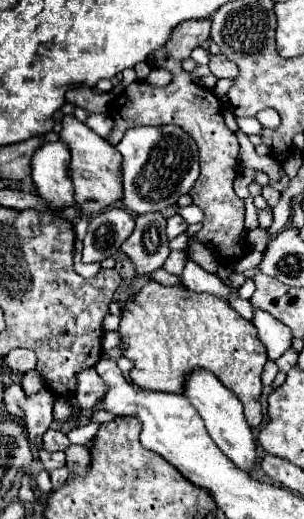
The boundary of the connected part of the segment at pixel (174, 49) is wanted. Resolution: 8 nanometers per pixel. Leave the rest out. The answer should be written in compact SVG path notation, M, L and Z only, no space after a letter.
M192 19L190 23L182 23L182 27L174 27L174 35L170 35L170 43L166 47L152 53L152 65L166 69L172 73L172 83L166 87L148 87L146 83L132 83L126 91L114 99L108 109L108 115L114 119L116 127L108 137L110 143L118 143L126 129L138 125L178 125L182 127L198 145L200 153L200 177L196 179L190 195L194 203L204 211L202 229L196 233L196 239L212 247L220 261L232 265L234 261L246 255L246 229L244 229L244 201L234 193L232 183L236 179L238 165L238 139L226 127L222 117L222 103L214 95L212 89L198 87L192 81L192 75L182 69L182 61L186 61L194 47L202 45L210 37L210 19Z

